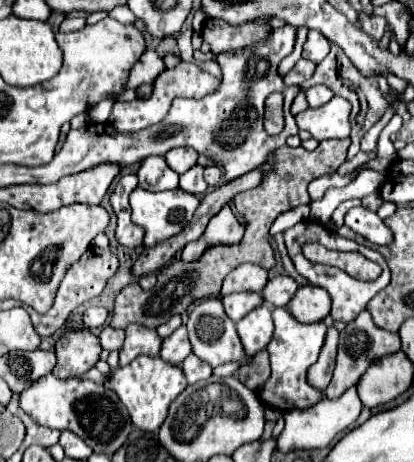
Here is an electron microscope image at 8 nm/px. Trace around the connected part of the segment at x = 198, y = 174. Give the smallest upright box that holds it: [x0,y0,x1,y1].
[180,164,208,196]

